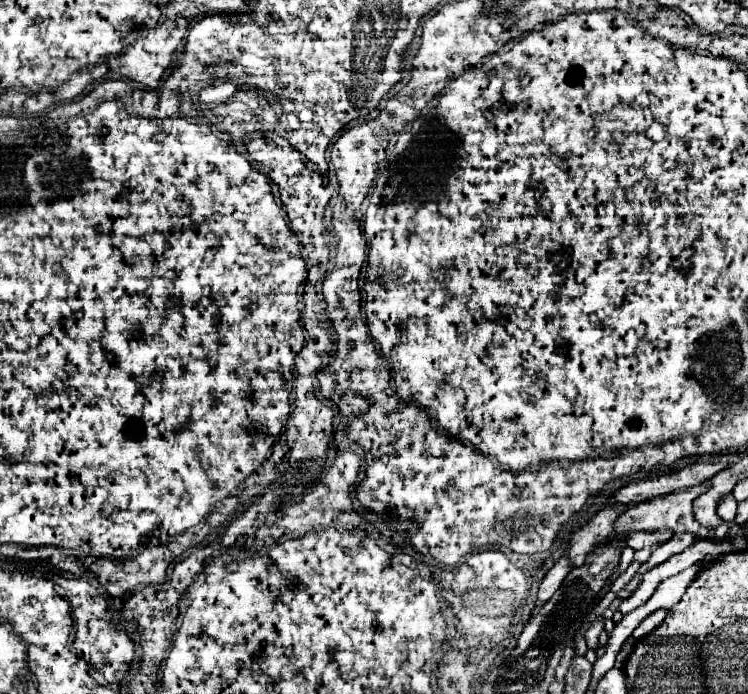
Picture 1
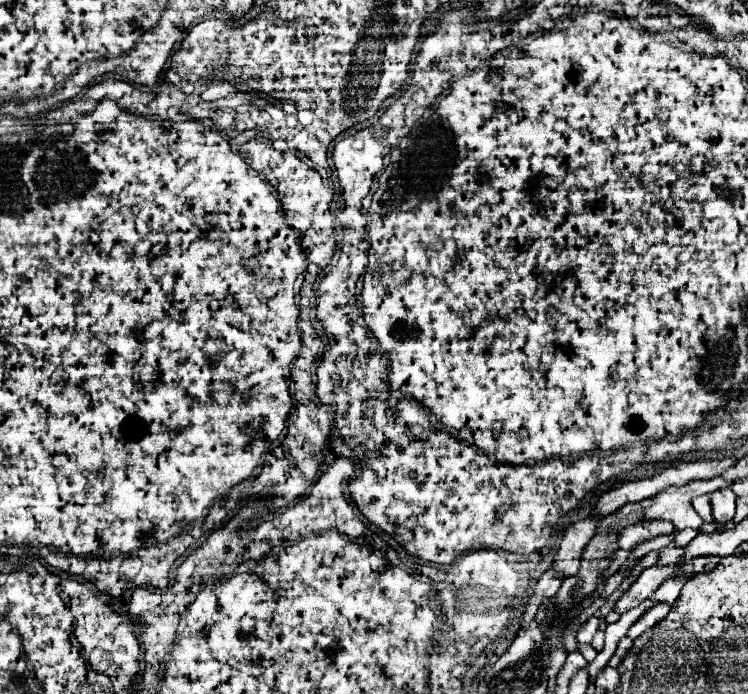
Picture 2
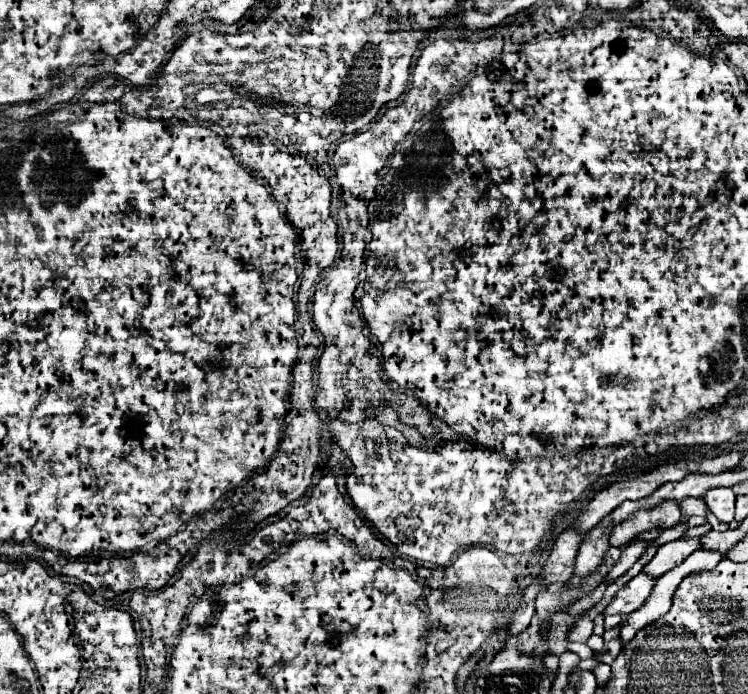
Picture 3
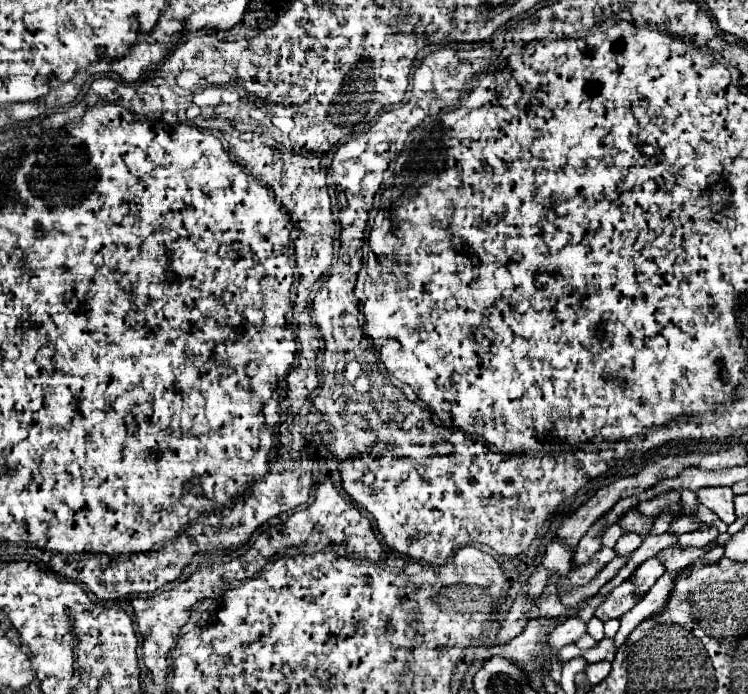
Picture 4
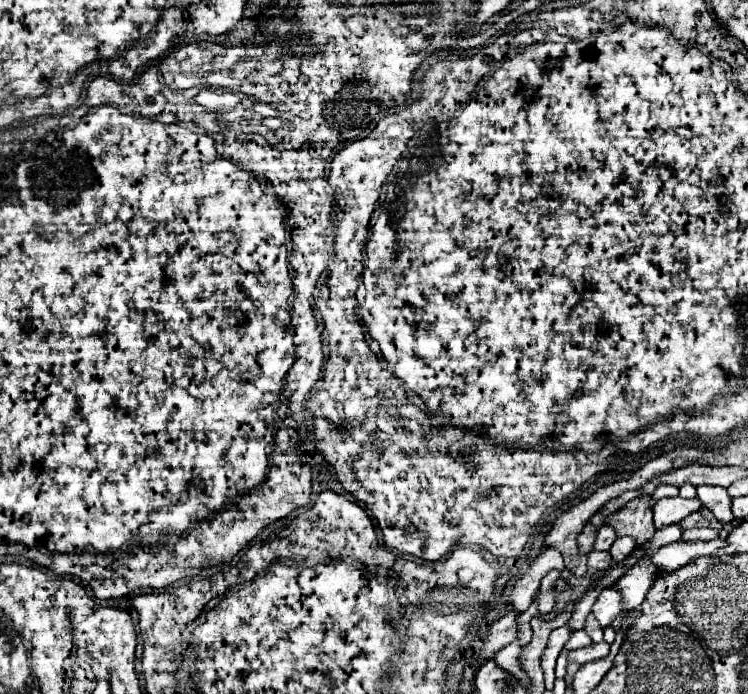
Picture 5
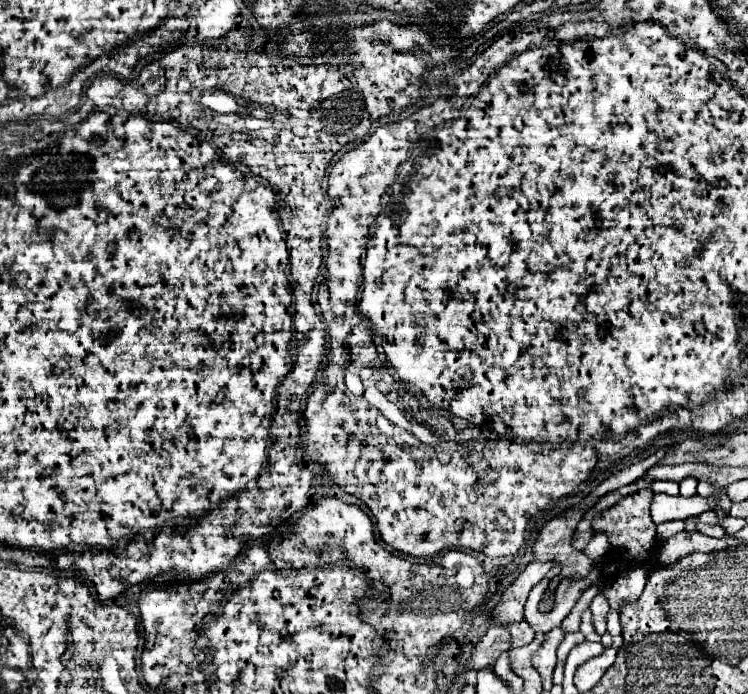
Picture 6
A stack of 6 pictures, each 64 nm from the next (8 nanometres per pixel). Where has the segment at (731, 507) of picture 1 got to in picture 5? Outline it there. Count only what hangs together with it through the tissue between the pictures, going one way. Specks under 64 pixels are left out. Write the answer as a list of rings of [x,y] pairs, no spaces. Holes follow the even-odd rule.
[[[698,486],[698,498],[702,500],[702,504],[716,516],[718,522],[728,524],[732,522],[732,500],[726,492],[726,488],[714,488],[714,486]]]

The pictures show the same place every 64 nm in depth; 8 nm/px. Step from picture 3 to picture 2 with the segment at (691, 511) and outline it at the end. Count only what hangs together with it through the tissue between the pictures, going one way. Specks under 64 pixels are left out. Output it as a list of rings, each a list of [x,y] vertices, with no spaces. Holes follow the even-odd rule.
[[[698,496],[698,498],[694,498],[694,500],[692,500],[692,508],[696,510],[698,516],[702,516],[704,522],[712,522],[712,520],[714,520],[714,518],[712,518],[712,506],[710,506],[708,496]]]

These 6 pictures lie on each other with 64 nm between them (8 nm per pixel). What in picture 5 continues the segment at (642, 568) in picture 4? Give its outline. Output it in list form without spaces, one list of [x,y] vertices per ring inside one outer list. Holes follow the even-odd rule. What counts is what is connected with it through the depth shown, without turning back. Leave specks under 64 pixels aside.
[[[642,558],[612,586],[622,594],[622,610],[632,610],[642,604],[652,580],[656,578],[656,572],[658,568],[648,558]]]

